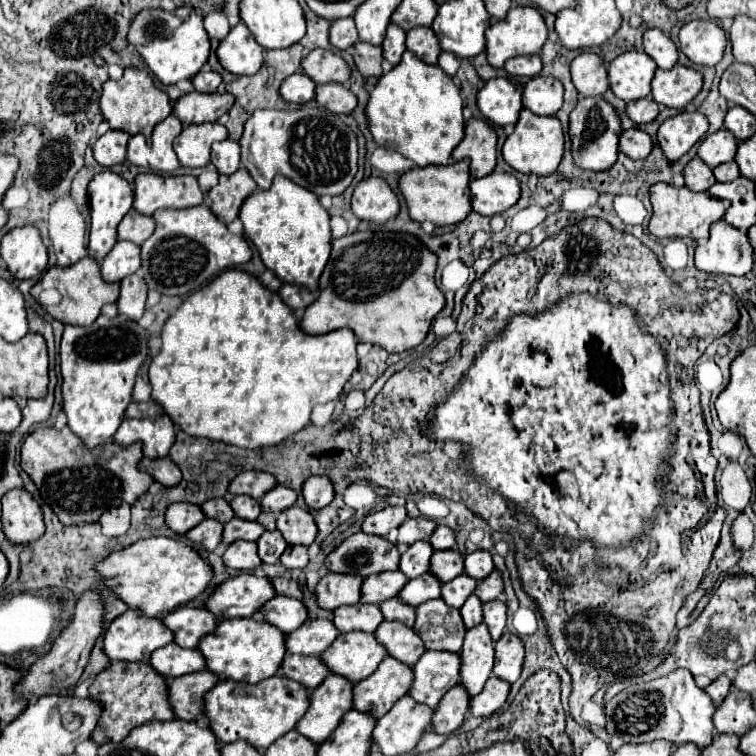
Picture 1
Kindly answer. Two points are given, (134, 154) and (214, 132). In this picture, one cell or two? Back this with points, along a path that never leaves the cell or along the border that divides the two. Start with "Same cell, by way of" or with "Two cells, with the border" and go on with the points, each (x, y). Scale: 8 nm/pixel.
Two cells, with the border (180, 165), (179, 159), (175, 154), (173, 146), (174, 141), (181, 135), (181, 132), (183, 132), (184, 126)

